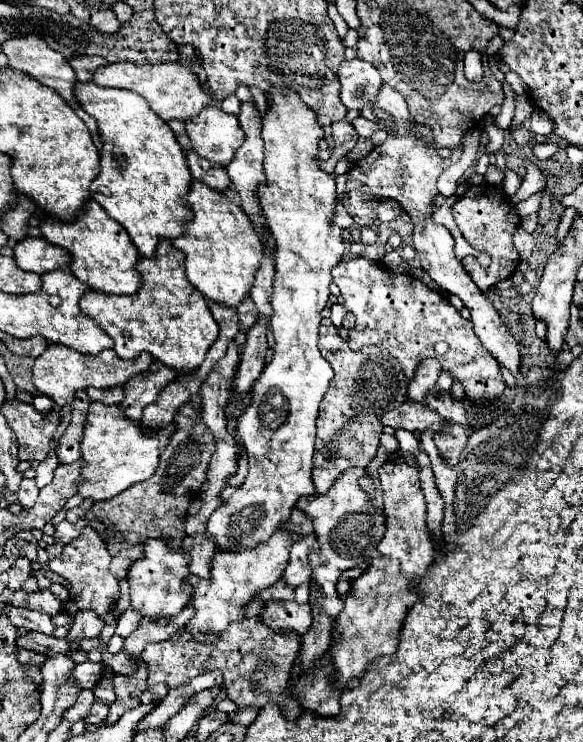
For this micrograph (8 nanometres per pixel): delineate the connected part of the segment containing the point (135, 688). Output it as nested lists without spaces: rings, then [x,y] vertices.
[[[143,664],[143,670],[135,670],[135,674],[115,674],[113,676],[113,688],[115,688],[115,702],[109,706],[109,716],[105,720],[107,726],[115,724],[119,716],[135,706],[139,706],[139,696],[147,688],[147,666]]]

